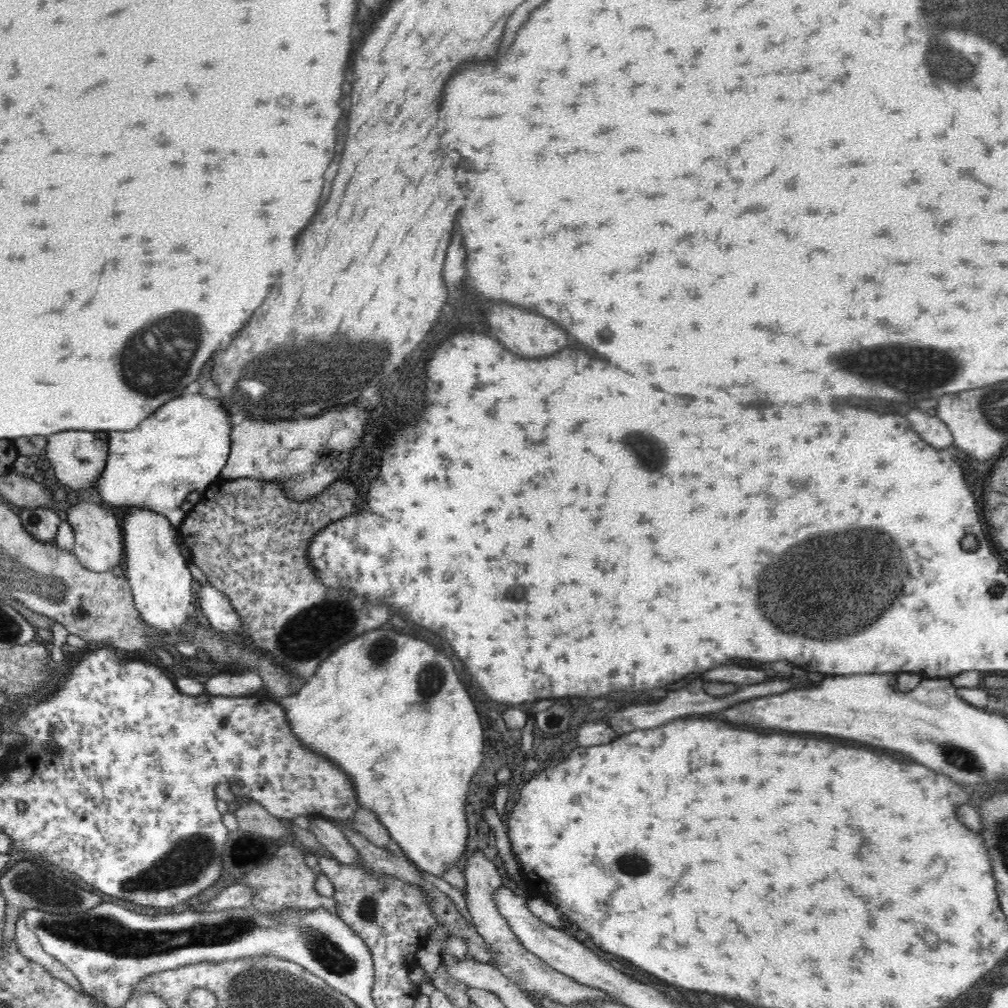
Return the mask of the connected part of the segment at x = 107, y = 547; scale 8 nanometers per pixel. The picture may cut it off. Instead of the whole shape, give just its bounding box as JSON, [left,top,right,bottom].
[61,500,124,572]

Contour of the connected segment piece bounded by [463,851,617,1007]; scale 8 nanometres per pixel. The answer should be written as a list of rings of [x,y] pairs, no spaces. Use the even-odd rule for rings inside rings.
[[[476,851],[466,860],[463,873],[466,879],[466,894],[464,894],[466,906],[476,926],[475,930],[479,935],[482,935],[482,939],[488,945],[488,951],[492,955],[492,960],[488,964],[496,967],[498,972],[506,975],[510,981],[516,983],[518,988],[527,994],[530,992],[536,994],[535,997],[537,999],[542,997],[548,998],[551,1001],[563,1004],[565,1007],[582,1002],[604,1002],[604,1000],[617,1002],[616,997],[612,997],[606,991],[586,986],[586,984],[582,984],[570,978],[570,976],[556,971],[522,946],[518,937],[512,933],[510,925],[506,923],[506,920],[504,920],[504,917],[500,915],[496,908],[493,894],[502,885],[502,878],[494,862],[488,860],[482,852]]]

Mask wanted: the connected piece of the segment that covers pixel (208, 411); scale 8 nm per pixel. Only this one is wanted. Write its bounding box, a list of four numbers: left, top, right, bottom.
[96,394,232,529]

